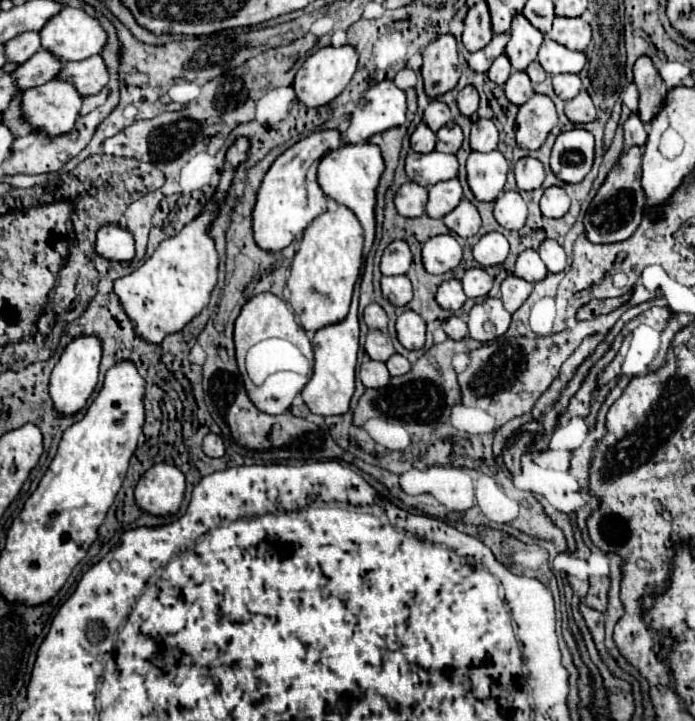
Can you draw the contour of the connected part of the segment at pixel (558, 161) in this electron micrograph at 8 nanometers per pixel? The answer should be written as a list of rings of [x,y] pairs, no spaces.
[[[574,128],[558,134],[550,156],[550,168],[562,182],[566,184],[582,182],[582,178],[590,172],[592,162],[594,162],[594,138],[588,130]]]

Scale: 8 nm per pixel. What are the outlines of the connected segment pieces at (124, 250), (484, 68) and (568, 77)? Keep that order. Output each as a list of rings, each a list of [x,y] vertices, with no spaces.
[[[106,224],[98,230],[96,252],[108,260],[132,260],[134,258],[134,236],[118,224]]]
[[[498,34],[498,36],[494,36],[488,46],[484,46],[482,50],[478,50],[478,52],[466,56],[468,66],[470,66],[474,72],[488,72],[490,64],[492,64],[500,54],[504,54],[506,42],[508,42],[508,34]]]
[[[556,74],[556,76],[552,76],[552,86],[554,86],[554,92],[558,98],[572,100],[580,92],[582,82],[576,74]]]

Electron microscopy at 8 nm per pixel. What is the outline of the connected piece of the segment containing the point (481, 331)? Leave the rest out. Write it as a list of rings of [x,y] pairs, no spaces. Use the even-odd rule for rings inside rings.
[[[486,298],[484,302],[476,304],[468,314],[468,330],[470,338],[478,342],[490,342],[500,338],[510,326],[510,312],[502,306],[498,298]]]

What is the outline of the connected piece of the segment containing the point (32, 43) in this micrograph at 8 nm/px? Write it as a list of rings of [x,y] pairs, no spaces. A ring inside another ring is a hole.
[[[22,32],[16,38],[12,38],[10,42],[6,42],[6,46],[8,46],[8,58],[12,58],[12,62],[16,62],[16,64],[22,64],[40,50],[40,34]]]

